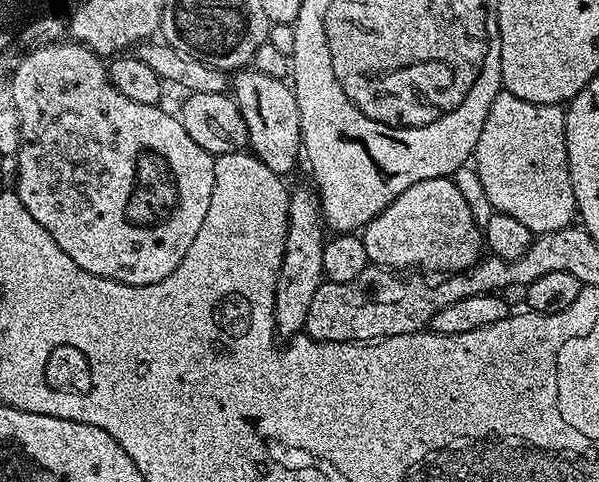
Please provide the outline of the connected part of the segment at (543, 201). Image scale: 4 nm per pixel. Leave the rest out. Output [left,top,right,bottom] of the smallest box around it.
[473,91,576,235]

